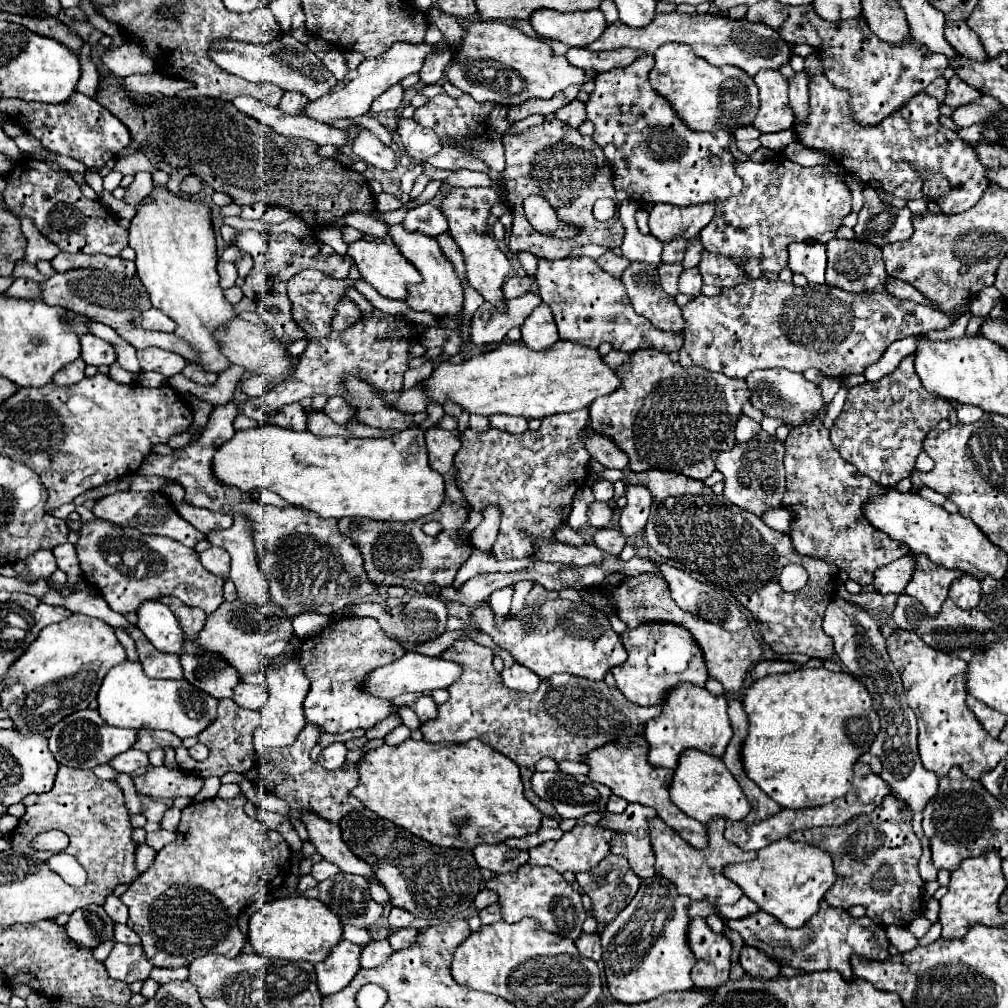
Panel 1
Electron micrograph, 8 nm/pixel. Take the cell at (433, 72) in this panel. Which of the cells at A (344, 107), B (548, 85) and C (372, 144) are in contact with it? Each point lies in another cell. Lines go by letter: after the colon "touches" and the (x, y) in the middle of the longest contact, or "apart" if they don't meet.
A: touches (429, 55)
B: touches (449, 62)
C: apart

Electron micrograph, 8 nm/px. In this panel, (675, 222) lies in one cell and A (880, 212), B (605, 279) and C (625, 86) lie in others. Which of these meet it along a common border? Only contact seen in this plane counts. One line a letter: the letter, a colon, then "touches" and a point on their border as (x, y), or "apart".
A: apart
B: apart
C: touches (684, 206)

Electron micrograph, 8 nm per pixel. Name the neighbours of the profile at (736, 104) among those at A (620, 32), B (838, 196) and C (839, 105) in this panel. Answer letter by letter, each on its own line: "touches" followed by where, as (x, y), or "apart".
A: touches (704, 58)
B: apart
C: apart

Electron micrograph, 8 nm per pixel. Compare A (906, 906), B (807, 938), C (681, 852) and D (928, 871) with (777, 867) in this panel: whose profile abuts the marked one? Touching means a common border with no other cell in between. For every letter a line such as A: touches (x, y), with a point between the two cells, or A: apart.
A: touches (830, 857)
B: touches (792, 927)
C: touches (735, 863)
D: apart

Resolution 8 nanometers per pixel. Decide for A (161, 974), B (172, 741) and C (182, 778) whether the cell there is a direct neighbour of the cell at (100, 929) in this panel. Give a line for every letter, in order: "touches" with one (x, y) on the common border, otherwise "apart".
A: apart
B: apart
C: apart

